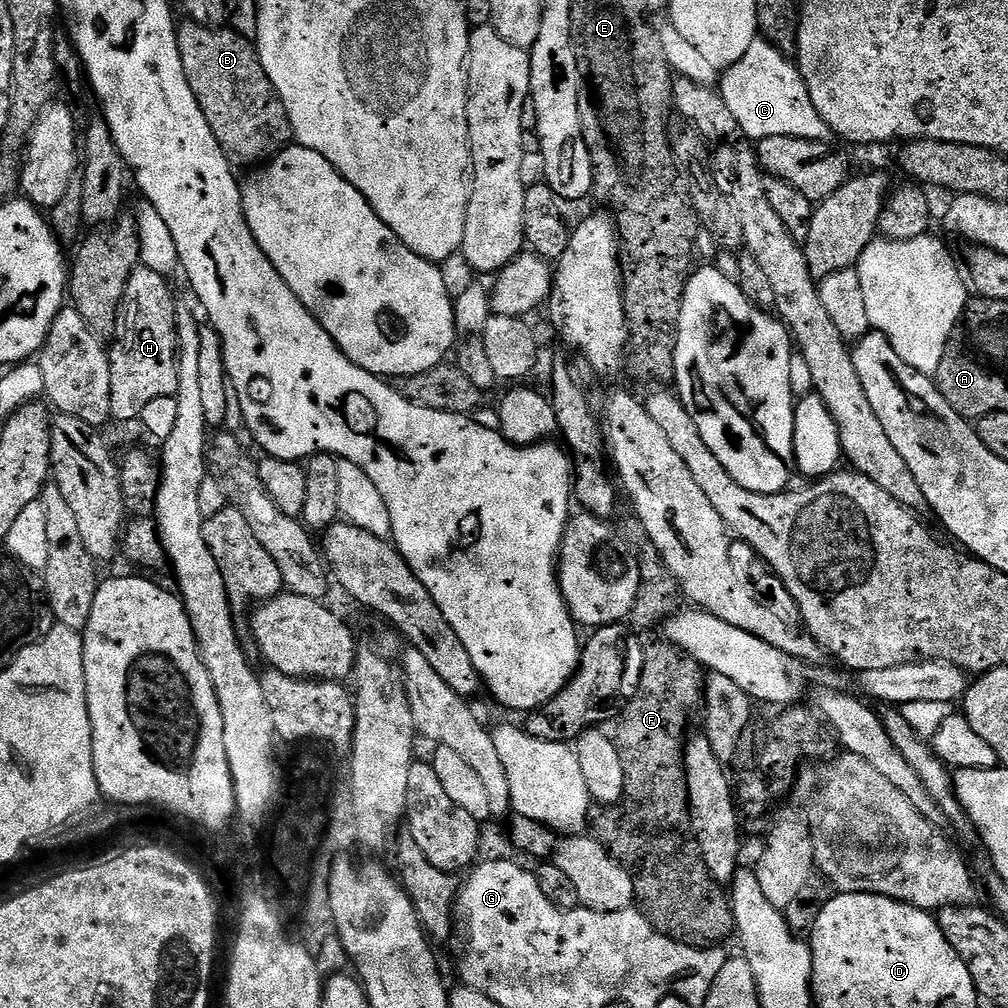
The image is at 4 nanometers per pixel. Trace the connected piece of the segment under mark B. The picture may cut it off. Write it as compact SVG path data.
M190 19L183 23L176 29L182 70L229 164L260 166L289 147L294 140L290 118L262 66L255 43L247 36L239 36L228 26L207 28Z

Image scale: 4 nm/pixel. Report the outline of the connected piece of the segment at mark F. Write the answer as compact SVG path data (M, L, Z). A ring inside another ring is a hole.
M659 642L660 644L648 644L644 648L644 665L640 668L640 676L638 672L638 683L635 685L634 691L624 706L624 711L619 713L618 721L620 725L614 731L614 739L616 749L622 758L622 770L624 771L624 796L618 804L604 806L599 809L591 817L590 832L595 839L599 840L603 848L615 858L623 868L630 874L632 885L636 891L635 903L643 912L646 919L651 922L663 936L670 937L680 944L685 944L691 948L715 948L723 945L724 939L729 935L733 935L736 923L734 922L734 914L732 913L732 902L729 893L717 882L710 874L710 870L706 870L706 862L702 862L702 850L696 841L696 832L692 829L692 815L688 809L688 786L686 784L686 770L684 769L684 745L688 732L688 708L692 708L701 703L702 693L704 691L704 682L706 679L705 669L694 658L687 656L685 652L669 644L667 642Z

